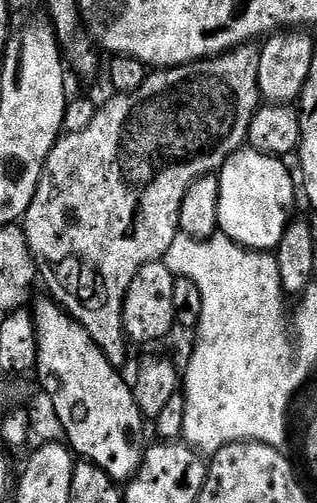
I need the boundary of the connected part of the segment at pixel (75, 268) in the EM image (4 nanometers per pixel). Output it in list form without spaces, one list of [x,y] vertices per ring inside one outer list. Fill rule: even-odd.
[[[250,42],[240,44],[232,52],[222,52],[221,55],[211,56],[207,60],[180,64],[178,68],[150,71],[146,75],[143,86],[139,86],[139,90],[114,95],[112,97],[114,100],[107,101],[105,105],[101,104],[96,109],[94,120],[85,130],[62,135],[51,150],[45,168],[41,171],[39,186],[35,190],[35,198],[23,217],[27,242],[33,260],[37,264],[40,279],[43,284],[45,280],[46,286],[49,287],[50,293],[48,292],[48,295],[60,307],[64,308],[77,323],[81,324],[83,330],[87,330],[87,334],[91,334],[95,346],[99,346],[99,350],[103,350],[103,354],[118,370],[124,369],[125,344],[127,345],[125,327],[121,321],[121,315],[125,309],[125,292],[131,286],[135,274],[139,274],[139,270],[143,266],[160,261],[164,257],[165,251],[171,246],[171,242],[175,242],[175,238],[179,235],[179,210],[183,206],[183,198],[187,194],[187,190],[191,190],[191,186],[199,178],[220,173],[221,168],[227,162],[227,158],[246,147],[251,118],[262,103],[261,91],[259,90],[260,57],[261,53],[258,45]]]

